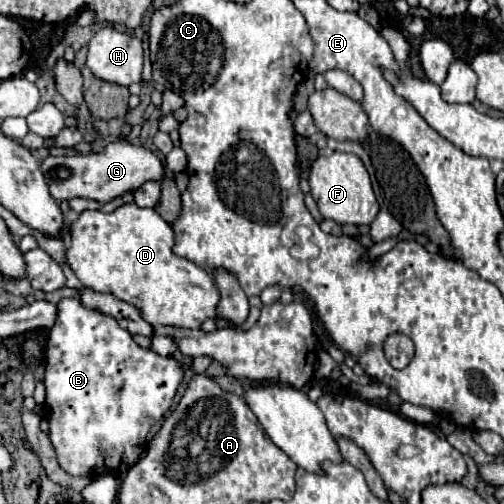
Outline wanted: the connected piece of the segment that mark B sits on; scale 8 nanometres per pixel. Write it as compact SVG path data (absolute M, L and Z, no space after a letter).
M75 297L57 303L57 321L45 343L45 367L45 403L51 409L47 435L57 453L57 461L65 473L91 479L103 473L119 477L123 469L127 471L127 467L139 461L149 431L171 409L173 397L185 375L177 359L161 357L151 349L139 347L113 317L85 309Z

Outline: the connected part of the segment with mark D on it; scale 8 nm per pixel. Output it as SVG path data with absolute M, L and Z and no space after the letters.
M135 203L121 205L113 213L83 211L71 225L71 247L67 263L83 287L111 293L117 299L141 309L141 317L153 327L175 325L199 329L205 319L217 317L219 289L205 269L177 257L169 249L173 229L155 209L141 209Z

